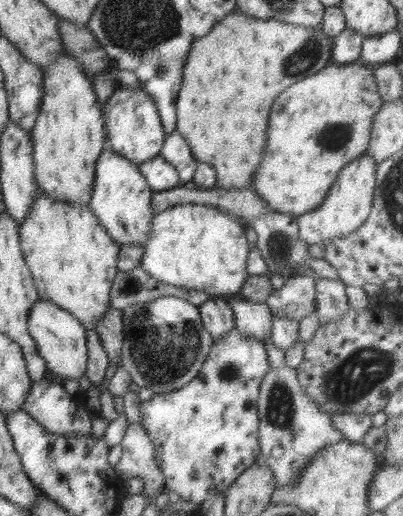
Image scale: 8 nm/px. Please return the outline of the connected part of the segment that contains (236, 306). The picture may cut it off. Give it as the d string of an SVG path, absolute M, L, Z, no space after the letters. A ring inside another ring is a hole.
M228 296L224 299L234 312L234 328L241 332L245 338L251 336L258 341L270 338L273 316L265 302L254 303L239 296Z

